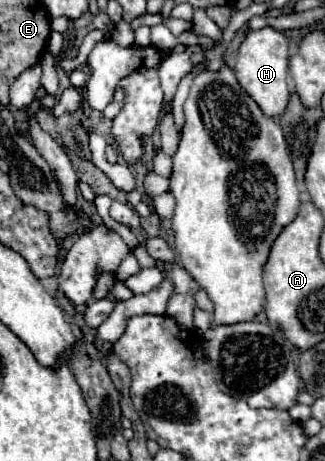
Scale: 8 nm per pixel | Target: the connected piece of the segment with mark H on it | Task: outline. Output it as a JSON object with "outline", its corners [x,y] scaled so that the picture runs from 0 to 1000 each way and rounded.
{"outline":[[[834,59],[772,67],[760,85],[742,93],[729,132],[723,132],[723,167],[742,189],[766,202],[766,210],[815,241],[828,254],[858,254],[889,219],[889,89],[877,72],[846,67]]]}

